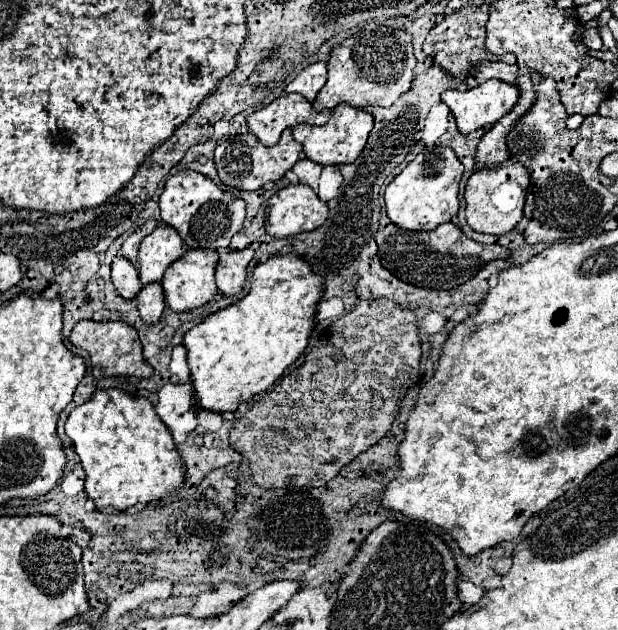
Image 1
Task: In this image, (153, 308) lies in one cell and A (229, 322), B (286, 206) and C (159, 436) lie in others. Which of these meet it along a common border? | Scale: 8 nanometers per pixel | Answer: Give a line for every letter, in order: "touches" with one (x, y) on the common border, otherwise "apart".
A: apart
B: apart
C: apart

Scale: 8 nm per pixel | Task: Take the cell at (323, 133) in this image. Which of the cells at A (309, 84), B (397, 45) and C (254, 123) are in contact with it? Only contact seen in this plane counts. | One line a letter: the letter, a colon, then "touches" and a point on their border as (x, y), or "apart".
A: apart
B: touches (348, 105)
C: touches (314, 124)

